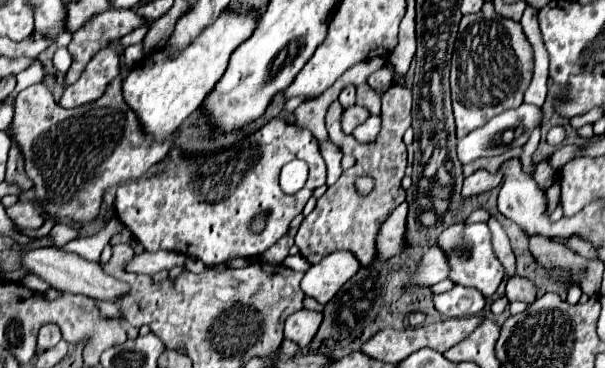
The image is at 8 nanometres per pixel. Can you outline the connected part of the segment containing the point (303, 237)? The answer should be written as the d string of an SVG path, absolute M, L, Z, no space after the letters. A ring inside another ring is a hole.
M392 86L382 96L382 130L376 136L376 140L368 144L356 142L352 136L342 136L340 130L340 116L344 108L338 100L334 100L326 112L326 130L330 140L334 140L344 154L356 156L356 166L350 170L344 170L342 176L332 184L322 198L318 198L318 204L314 212L310 212L300 230L296 232L296 246L300 248L302 258L306 258L310 264L318 264L326 254L334 250L352 250L354 256L358 256L360 264L366 266L366 262L374 260L374 236L378 234L378 228L382 222L394 212L396 206L404 202L404 190L400 186L400 180L404 176L406 168L406 146L402 142L404 130L410 126L410 108L412 108L412 94L408 88ZM358 176L370 176L374 178L374 188L370 194L360 194L356 190L356 178Z

